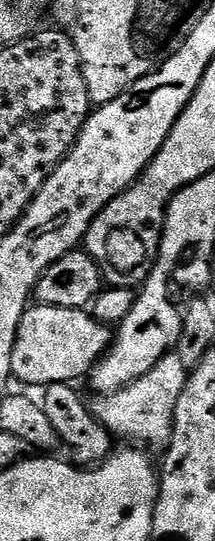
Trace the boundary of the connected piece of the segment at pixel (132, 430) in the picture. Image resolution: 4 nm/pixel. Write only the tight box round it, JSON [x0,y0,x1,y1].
[90,351,189,446]

